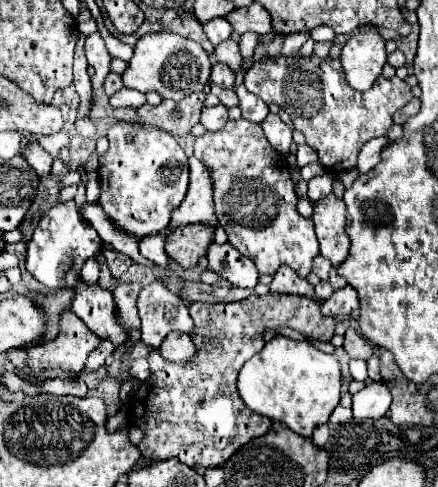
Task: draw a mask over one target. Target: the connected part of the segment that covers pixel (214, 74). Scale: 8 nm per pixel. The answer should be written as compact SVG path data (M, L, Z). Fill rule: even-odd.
M215 64L211 70L211 82L221 88L233 88L235 86L235 72L227 64Z

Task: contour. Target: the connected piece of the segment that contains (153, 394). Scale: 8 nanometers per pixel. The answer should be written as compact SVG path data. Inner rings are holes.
M269 292L269 294L265 294L265 296L257 296L257 294L253 294L253 296L249 296L249 298L241 300L241 302L233 302L233 304L205 304L205 302L193 302L193 304L189 306L189 312L193 314L193 320L195 320L195 328L197 328L197 332L193 332L193 336L191 336L191 338L193 338L193 342L197 344L199 354L195 356L195 360L193 360L191 364L179 366L179 364L165 360L159 352L151 352L148 357L151 376L149 376L149 380L141 382L141 386L133 392L133 398L129 398L129 404L133 406L133 410L131 410L131 420L133 420L133 424L135 424L135 426L139 426L139 428L145 432L145 438L143 438L143 440L141 440L141 444L139 444L141 454L143 454L145 458L149 458L149 460L179 458L181 462L185 462L185 464L189 464L189 466L193 466L193 468L221 466L221 464L223 464L223 462L227 462L227 460L231 458L231 454L233 454L233 452L237 452L243 444L247 444L249 440L257 438L257 436L261 436L261 434L265 434L265 432L271 428L271 420L269 420L267 416L261 416L261 414L257 414L257 412L249 410L249 408L243 404L243 400L241 400L241 396L239 396L239 392L237 392L237 374L239 374L239 370L243 368L243 364L245 364L251 356L255 356L255 354L259 354L259 352L261 352L261 348L263 348L263 344L265 344L261 336L263 336L263 332L265 332L267 328L277 328L277 330L279 330L279 328L289 326L289 328L293 328L293 330L299 330L299 332L301 332L303 336L307 336L309 340L323 340L323 342L329 342L329 340L333 338L333 334L335 334L335 318L323 316L323 314L321 314L321 310L319 310L319 306L321 306L321 304L319 304L315 298L295 296L295 294L273 294L273 292Z

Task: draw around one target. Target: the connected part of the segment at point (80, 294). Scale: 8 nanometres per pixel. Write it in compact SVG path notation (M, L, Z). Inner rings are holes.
M79 280L73 292L71 310L93 332L97 332L97 336L111 340L115 346L123 346L127 332L115 322L113 296L95 284L87 284L85 280Z

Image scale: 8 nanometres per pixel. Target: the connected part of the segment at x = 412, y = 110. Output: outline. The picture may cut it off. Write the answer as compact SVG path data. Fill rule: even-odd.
M413 98L405 108L401 108L401 112L397 112L395 124L405 124L405 120L407 120L409 116L415 116L419 110L421 110L421 100L419 100L419 98Z

